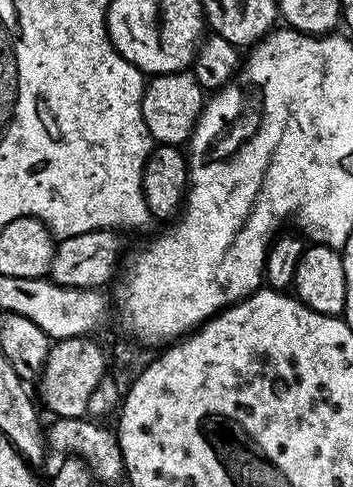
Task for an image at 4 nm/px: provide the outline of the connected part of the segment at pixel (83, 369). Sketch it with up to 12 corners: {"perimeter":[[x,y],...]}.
{"perimeter":[[89,335],[50,345],[40,385],[55,417],[85,417],[108,376]]}

